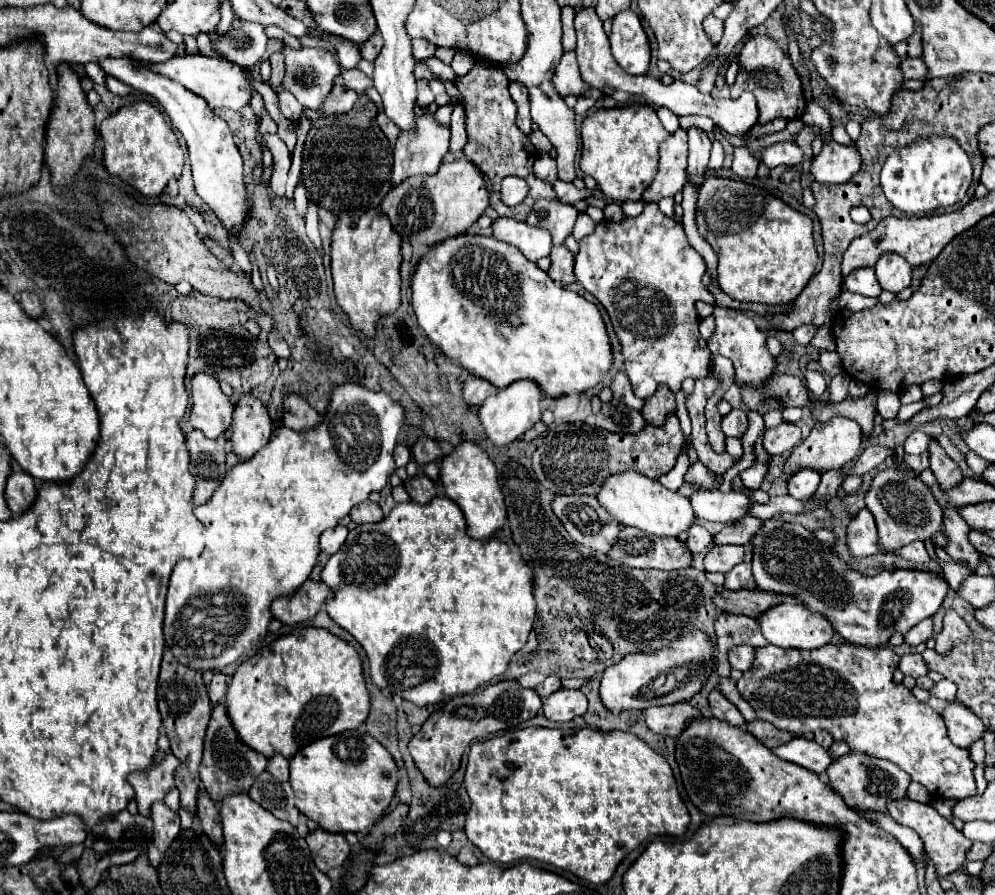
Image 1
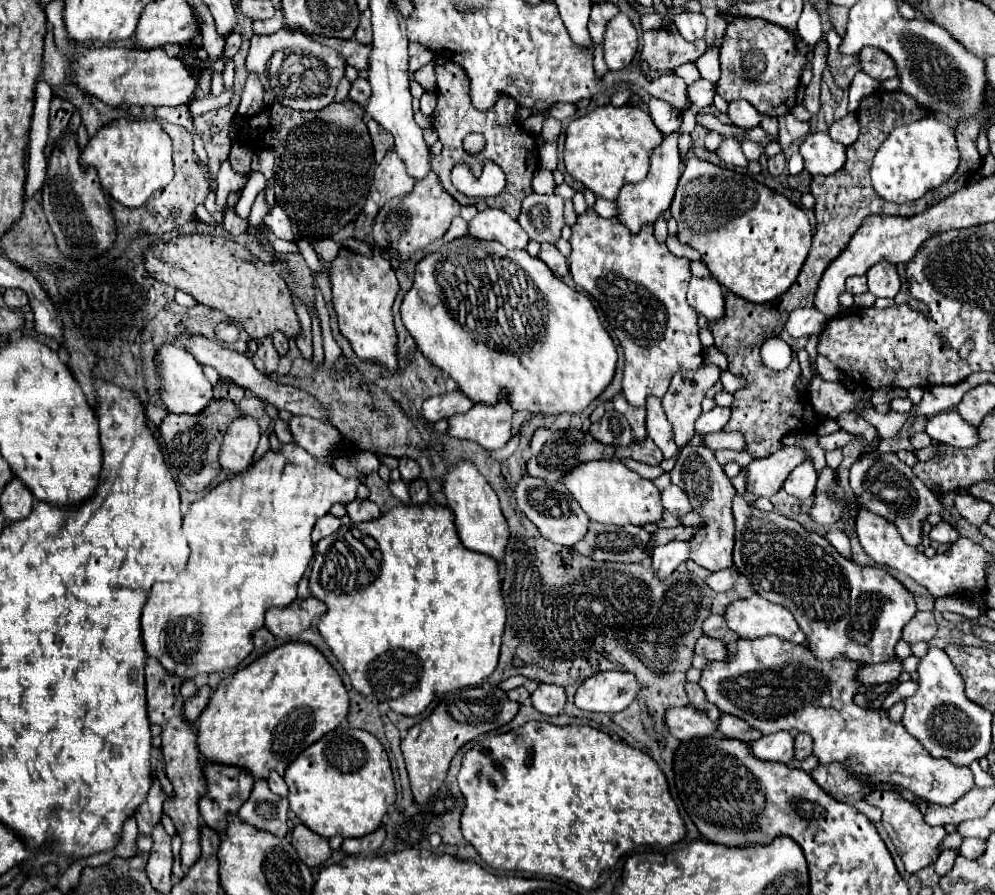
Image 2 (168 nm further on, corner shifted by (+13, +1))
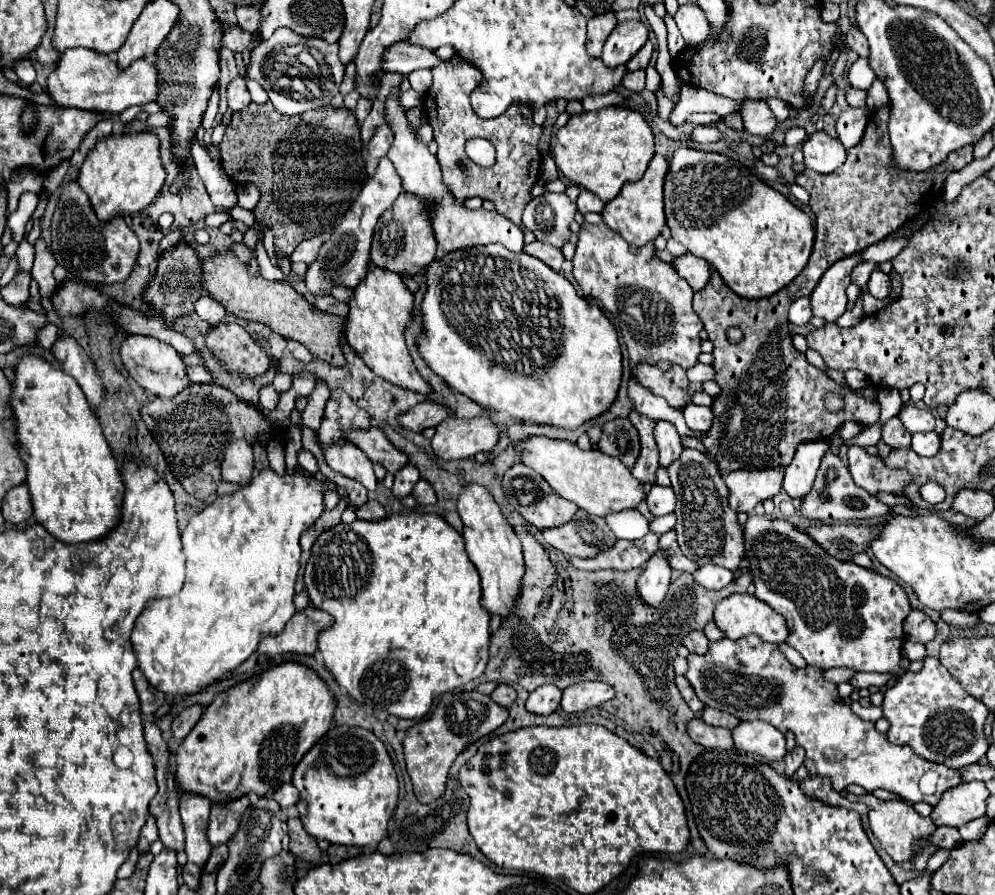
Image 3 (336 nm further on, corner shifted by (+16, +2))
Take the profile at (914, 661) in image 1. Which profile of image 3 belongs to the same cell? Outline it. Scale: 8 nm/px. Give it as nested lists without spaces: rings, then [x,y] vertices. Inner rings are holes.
[[[838,667],[838,669],[828,669],[828,671],[824,671],[824,679],[828,679],[830,683],[850,681],[852,675],[854,675],[854,671],[848,669],[848,667]]]

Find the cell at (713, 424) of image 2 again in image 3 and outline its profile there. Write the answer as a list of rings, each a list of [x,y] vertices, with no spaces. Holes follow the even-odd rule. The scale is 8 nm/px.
[[[688,403],[684,409],[684,419],[686,419],[686,425],[692,429],[692,431],[698,431],[698,433],[706,433],[712,425],[712,409],[710,407],[700,407],[700,405],[694,405],[694,403]]]

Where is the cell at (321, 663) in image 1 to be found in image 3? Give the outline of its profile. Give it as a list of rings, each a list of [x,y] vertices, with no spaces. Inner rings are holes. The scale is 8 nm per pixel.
[[[288,661],[282,665],[276,665],[274,669],[268,669],[260,675],[254,675],[252,679],[248,679],[246,683],[240,683],[220,695],[216,695],[216,699],[212,701],[210,707],[206,707],[204,715],[200,717],[200,721],[196,723],[196,727],[188,733],[188,737],[180,743],[174,759],[176,759],[176,783],[178,783],[178,793],[194,793],[194,795],[204,795],[206,799],[210,799],[210,803],[230,803],[238,797],[244,797],[248,793],[256,793],[258,797],[272,797],[272,791],[276,791],[276,787],[280,787],[280,783],[290,783],[292,781],[292,773],[296,769],[296,763],[300,763],[300,759],[310,751],[310,747],[328,731],[332,717],[334,717],[334,709],[336,709],[336,701],[334,695],[330,693],[330,689],[326,687],[326,683],[308,667]]]

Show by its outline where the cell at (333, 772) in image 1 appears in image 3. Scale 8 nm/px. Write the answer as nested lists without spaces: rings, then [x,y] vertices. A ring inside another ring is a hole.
[[[332,727],[322,745],[316,743],[298,763],[292,783],[300,791],[300,819],[312,837],[376,849],[388,835],[388,821],[398,805],[398,777],[384,743],[368,729]]]

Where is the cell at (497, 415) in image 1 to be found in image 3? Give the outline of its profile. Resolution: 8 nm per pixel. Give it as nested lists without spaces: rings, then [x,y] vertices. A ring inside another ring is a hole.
[[[478,415],[472,419],[450,417],[436,427],[432,449],[442,461],[468,459],[480,451],[492,451],[498,437],[500,431],[488,415]]]

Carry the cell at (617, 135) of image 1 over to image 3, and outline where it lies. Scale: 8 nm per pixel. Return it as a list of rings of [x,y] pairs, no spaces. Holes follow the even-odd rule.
[[[606,107],[572,115],[556,133],[552,157],[566,179],[592,191],[606,203],[618,195],[626,181],[638,181],[644,175],[654,157],[654,133],[640,113],[622,107]]]

